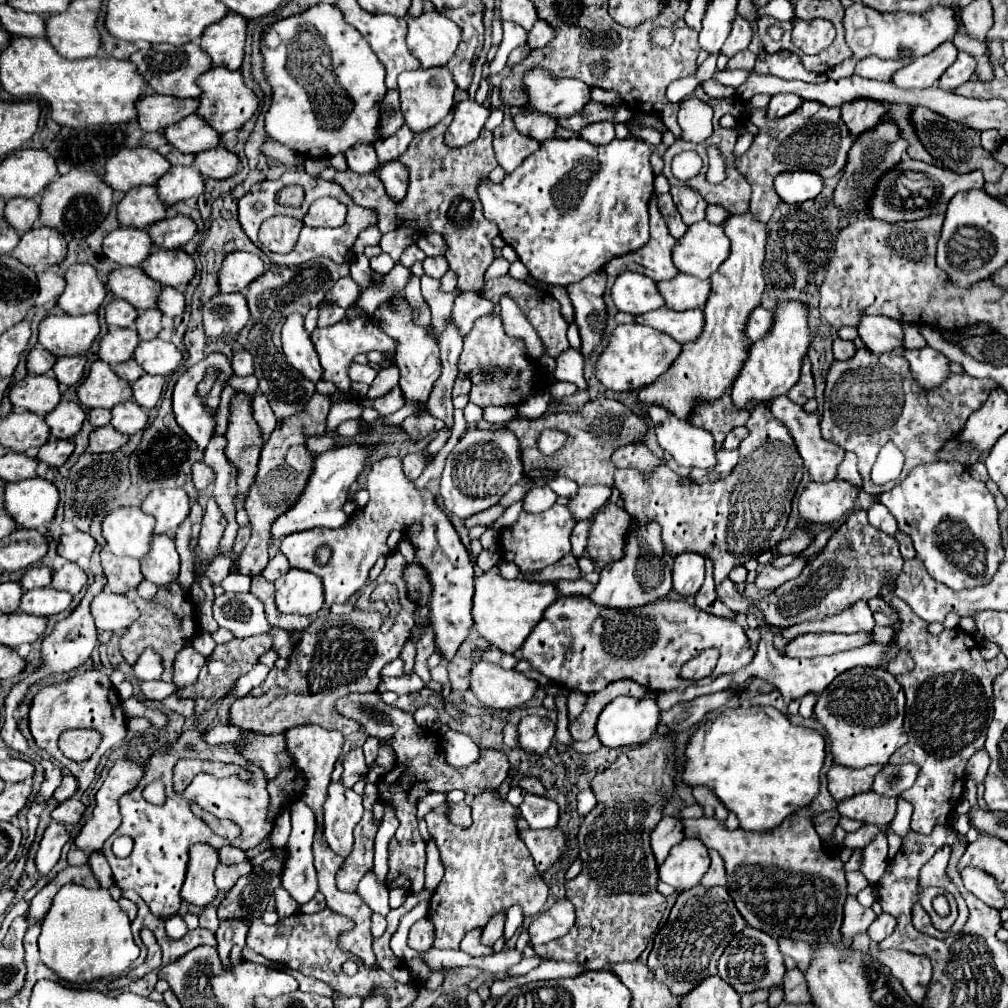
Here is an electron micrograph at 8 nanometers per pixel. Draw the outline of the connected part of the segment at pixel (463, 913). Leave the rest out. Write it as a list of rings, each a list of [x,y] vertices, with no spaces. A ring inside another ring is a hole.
[[[485,789],[483,793],[479,793],[474,798],[472,803],[473,823],[471,827],[459,829],[459,833],[455,833],[455,835],[447,835],[445,813],[429,813],[425,817],[427,829],[439,849],[439,857],[445,867],[443,881],[435,889],[433,897],[429,899],[429,915],[427,915],[435,923],[435,929],[437,929],[435,943],[433,943],[437,949],[459,949],[461,939],[469,931],[483,929],[491,917],[495,917],[499,913],[507,913],[513,905],[523,907],[523,917],[533,917],[545,907],[549,887],[539,877],[535,861],[519,837],[519,831],[517,831],[519,813],[521,813],[519,807],[511,805],[505,797],[501,797],[497,789]]]

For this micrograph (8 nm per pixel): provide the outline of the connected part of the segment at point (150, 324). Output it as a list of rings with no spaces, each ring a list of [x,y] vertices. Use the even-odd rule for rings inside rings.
[[[149,309],[137,317],[135,325],[137,325],[137,333],[141,341],[149,341],[157,337],[157,333],[161,331],[161,317],[163,313],[159,309]]]

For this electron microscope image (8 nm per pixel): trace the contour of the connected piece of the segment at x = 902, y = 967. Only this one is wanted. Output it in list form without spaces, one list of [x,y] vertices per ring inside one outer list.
[[[873,945],[871,953],[873,957],[877,957],[877,961],[881,961],[881,965],[889,967],[893,977],[897,977],[903,983],[909,997],[919,1005],[931,981],[929,957],[921,957],[905,951],[883,951],[877,945]]]

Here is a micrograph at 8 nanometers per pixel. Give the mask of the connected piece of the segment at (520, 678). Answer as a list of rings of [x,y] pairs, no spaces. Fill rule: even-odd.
[[[479,661],[471,671],[471,689],[483,707],[509,711],[523,707],[539,689],[539,683],[519,671],[505,671],[487,661]]]

